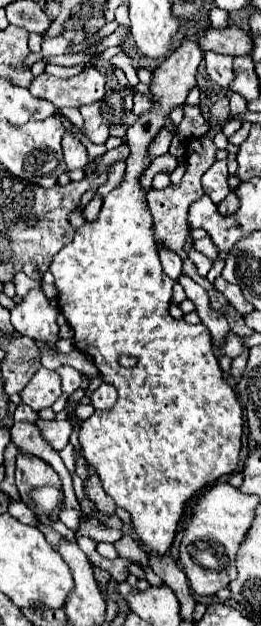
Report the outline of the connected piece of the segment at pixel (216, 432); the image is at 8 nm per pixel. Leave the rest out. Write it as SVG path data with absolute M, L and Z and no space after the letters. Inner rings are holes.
M191 26L191 28L185 32L185 38L183 38L181 48L179 48L177 52L173 52L171 56L167 56L167 58L165 58L165 60L151 72L153 78L151 78L151 82L149 82L149 92L151 92L153 108L151 108L149 112L137 116L137 120L135 120L135 122L129 126L129 130L127 130L127 146L129 146L129 150L131 150L131 154L129 154L129 158L127 158L127 170L125 170L125 176L123 176L121 184L119 184L115 190L111 190L111 192L103 198L103 206L101 206L97 218L95 218L93 222L85 222L81 228L75 230L75 238L73 238L73 242L67 244L65 248L61 248L61 250L55 254L55 258L53 258L53 262L51 262L51 268L49 268L49 270L53 272L53 276L55 276L55 286L57 286L57 290L59 290L59 294L57 294L57 306L59 306L59 312L65 316L67 324L71 326L71 330L73 330L73 334L75 334L75 336L73 336L75 348L77 348L79 352L87 354L87 356L93 360L93 364L97 366L99 376L103 378L103 382L113 384L113 386L117 388L117 394L119 394L117 404L115 404L113 408L109 408L109 410L105 410L105 412L95 412L89 420L85 420L85 422L81 424L79 444L81 444L81 448L83 448L83 456L85 456L85 460L97 470L97 474L99 474L99 478L101 478L101 484L103 484L103 490L117 502L117 506L125 508L125 510L131 514L131 522L133 522L135 532L137 532L139 540L143 542L145 550L155 552L155 554L159 554L159 556L167 556L167 554L169 554L171 542L173 542L173 538L175 538L177 522L179 522L179 518L183 516L183 506L185 506L185 502L187 502L189 498L193 498L195 494L199 494L205 486L209 486L209 484L215 482L217 478L221 478L221 476L225 476L225 474L231 474L231 472L237 468L237 462L239 462L239 450L241 450L241 434L243 434L241 406L239 406L237 396L235 396L235 392L231 390L231 386L225 384L225 380L223 380L223 372L221 372L221 368L219 368L219 364L217 364L217 358L215 358L213 352L211 352L211 334L209 334L209 332L205 330L205 326L201 326L201 324L199 324L199 326L191 326L191 324L187 324L185 320L175 320L175 318L171 318L171 314L169 314L169 306L171 306L171 288L173 288L175 280L169 278L169 276L163 272L163 268L161 268L159 254L157 254L157 242L155 242L155 236L153 236L153 234L155 234L155 232L153 232L153 216L151 216L151 212L149 212L149 208L147 208L147 190L139 184L143 172L145 172L145 170L149 168L149 164L151 164L151 158L149 158L149 146L151 146L151 142L155 140L155 136L159 134L159 130L165 126L165 122L167 122L171 110L177 108L177 106L183 106L187 94L197 86L197 82L195 82L195 74L197 74L197 66L199 66L199 62L203 60L203 50L197 46L197 42L193 42L193 38L197 38L197 34L201 34L201 30L205 30L205 28L195 28L195 26ZM123 354L127 354L127 356L135 356L135 358L139 360L137 366L135 366L135 368L121 368L117 360L119 360L119 356L123 356Z

